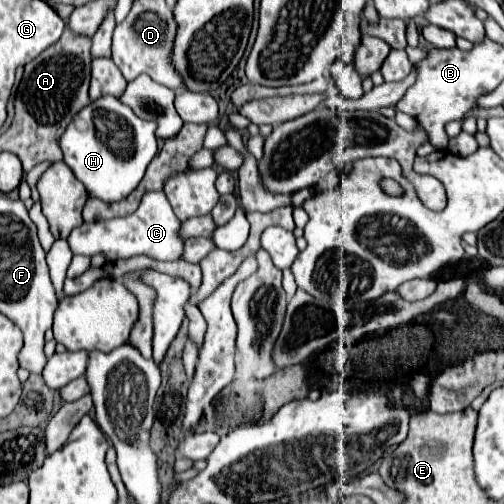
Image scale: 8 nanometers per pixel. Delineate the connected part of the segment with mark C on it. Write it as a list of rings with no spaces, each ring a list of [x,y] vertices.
[[[151,191],[145,193],[141,199],[141,205],[135,213],[115,219],[115,221],[97,221],[93,225],[79,225],[71,231],[67,237],[69,247],[75,255],[97,255],[105,253],[107,261],[115,259],[127,259],[133,255],[149,255],[161,261],[177,261],[183,255],[185,239],[181,237],[181,221],[175,217],[169,199],[163,191]]]

